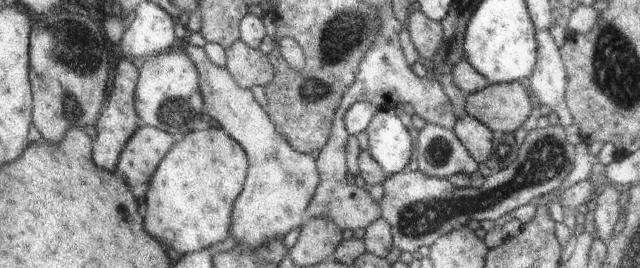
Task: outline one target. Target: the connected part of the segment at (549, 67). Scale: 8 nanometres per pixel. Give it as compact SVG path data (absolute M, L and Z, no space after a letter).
M548 29L535 31L538 38L538 62L530 76L530 88L536 96L538 105L546 104L559 116L560 124L570 126L574 123L573 114L566 106L564 88L566 88L566 69L562 64L558 46L554 44Z

